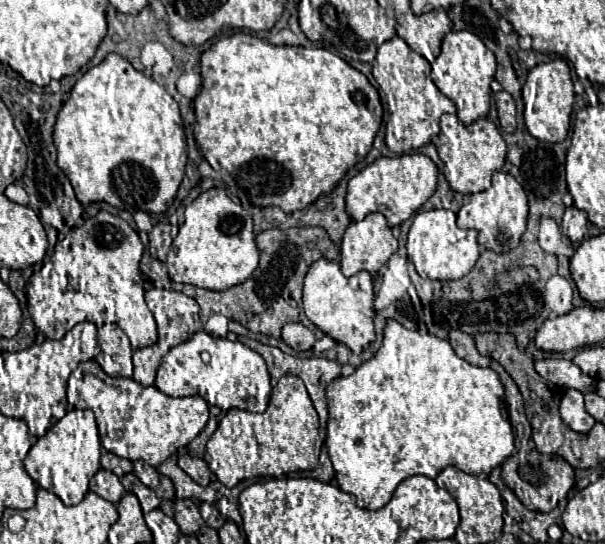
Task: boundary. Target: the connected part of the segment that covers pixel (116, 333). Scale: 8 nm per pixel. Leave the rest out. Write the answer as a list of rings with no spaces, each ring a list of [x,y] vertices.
[[[103,324],[99,328],[99,346],[101,346],[101,354],[97,356],[99,366],[109,376],[131,378],[133,348],[129,344],[129,338],[125,336],[125,332],[121,332],[121,328],[117,328],[117,324]]]

